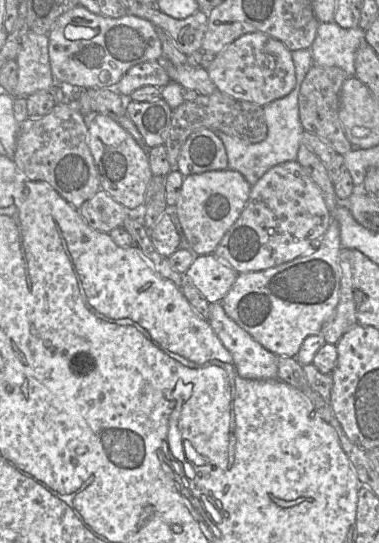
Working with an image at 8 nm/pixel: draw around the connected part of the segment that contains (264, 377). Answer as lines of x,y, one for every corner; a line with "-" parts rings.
221,302
210,303
208,323
231,355
240,377
256,381
278,381
278,356
265,349
228,317

